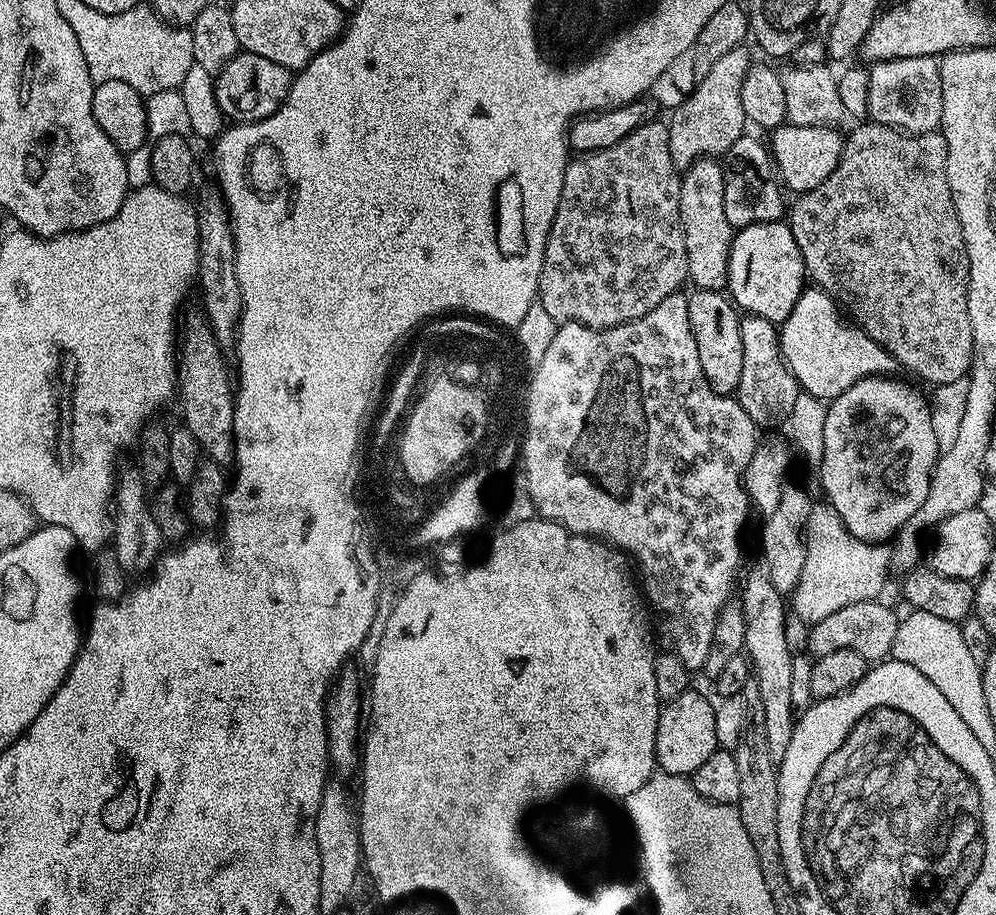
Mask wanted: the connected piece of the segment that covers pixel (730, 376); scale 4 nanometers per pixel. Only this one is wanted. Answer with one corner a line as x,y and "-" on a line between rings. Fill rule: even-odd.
696,288
687,293
687,298
690,326
694,330
694,342
698,345
702,374
706,374
706,382
710,382
710,386
719,396
731,396
742,378
741,313
723,291

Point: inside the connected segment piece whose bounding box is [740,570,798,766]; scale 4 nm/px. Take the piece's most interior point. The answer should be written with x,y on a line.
770,657

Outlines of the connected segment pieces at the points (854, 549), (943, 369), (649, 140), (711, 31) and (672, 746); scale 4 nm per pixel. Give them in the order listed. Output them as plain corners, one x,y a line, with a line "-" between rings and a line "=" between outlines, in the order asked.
827,502
813,503
803,538
806,562
802,562
798,586
790,593
790,608
794,616
796,611
797,618
805,620
805,625
822,622
822,618
834,614
834,610
842,610
842,606
874,600
881,595
884,575
890,572
892,560
887,543
854,538
842,518
838,518
838,510
=
860,122
852,133
847,133
844,149
840,155
838,166
822,182
822,186
814,186
814,190
799,193
795,197
796,205
791,205
790,215
786,223
792,229
794,242
798,242
798,250
802,250
804,270
807,279
815,287
827,292
841,309
862,331
878,346
882,346
896,359
901,369
913,372
920,380
925,380
929,386
954,382
958,378
968,376
972,366
972,347
974,338
970,330
970,318
968,317
968,255
966,254
966,242
962,238
962,226
958,222
958,214
954,206
954,198
950,194
950,182
946,182
946,138
943,132
917,132
909,134
900,131
899,128
891,128
885,124
875,122
=
649,122
640,128
634,129
626,138
622,138
622,142
618,142
614,146
606,146
606,150
598,150
597,152
586,152
577,155
575,158
569,159
568,169
564,175
562,182
562,198
558,202
558,210
554,214
554,222
552,229
548,235
546,242
546,250
542,258
542,270
540,271
540,286
538,289
538,301
546,308
552,319
556,320
557,325
571,324
591,324
597,328
613,328
619,324
630,322
634,318
642,318
642,314
648,314
650,310
654,310
654,306
658,306
658,302
662,302
662,298
666,298
670,294
681,291
688,280
688,263
686,262
686,238
682,234
682,218
680,217
680,177
681,173
674,166
674,158
670,158
670,134
668,133
667,123
=
726,2
720,7
718,14
714,14
714,18
710,18
706,26
702,26
702,34
698,34
690,50
678,54
678,58
674,58
674,62
670,62
670,66
666,66
662,74
658,74
650,93
651,99
655,100
661,109
675,110
678,106
682,106
682,102
686,102
686,98
698,86
698,82
702,82
702,78
710,74
710,66
714,66
714,62
722,58
722,54
741,47
745,43
744,39
749,39
749,36
750,25
747,11
741,5
739,8
732,2
=
695,690
683,692
678,694
678,698
667,701
661,707
656,731
656,762
659,771
669,772
675,776
691,777
692,772
698,770
698,766
702,766
702,762
706,762
706,758
710,758
710,754
714,754
717,750
718,734
714,731
715,717
716,710
713,701
708,701
702,693

